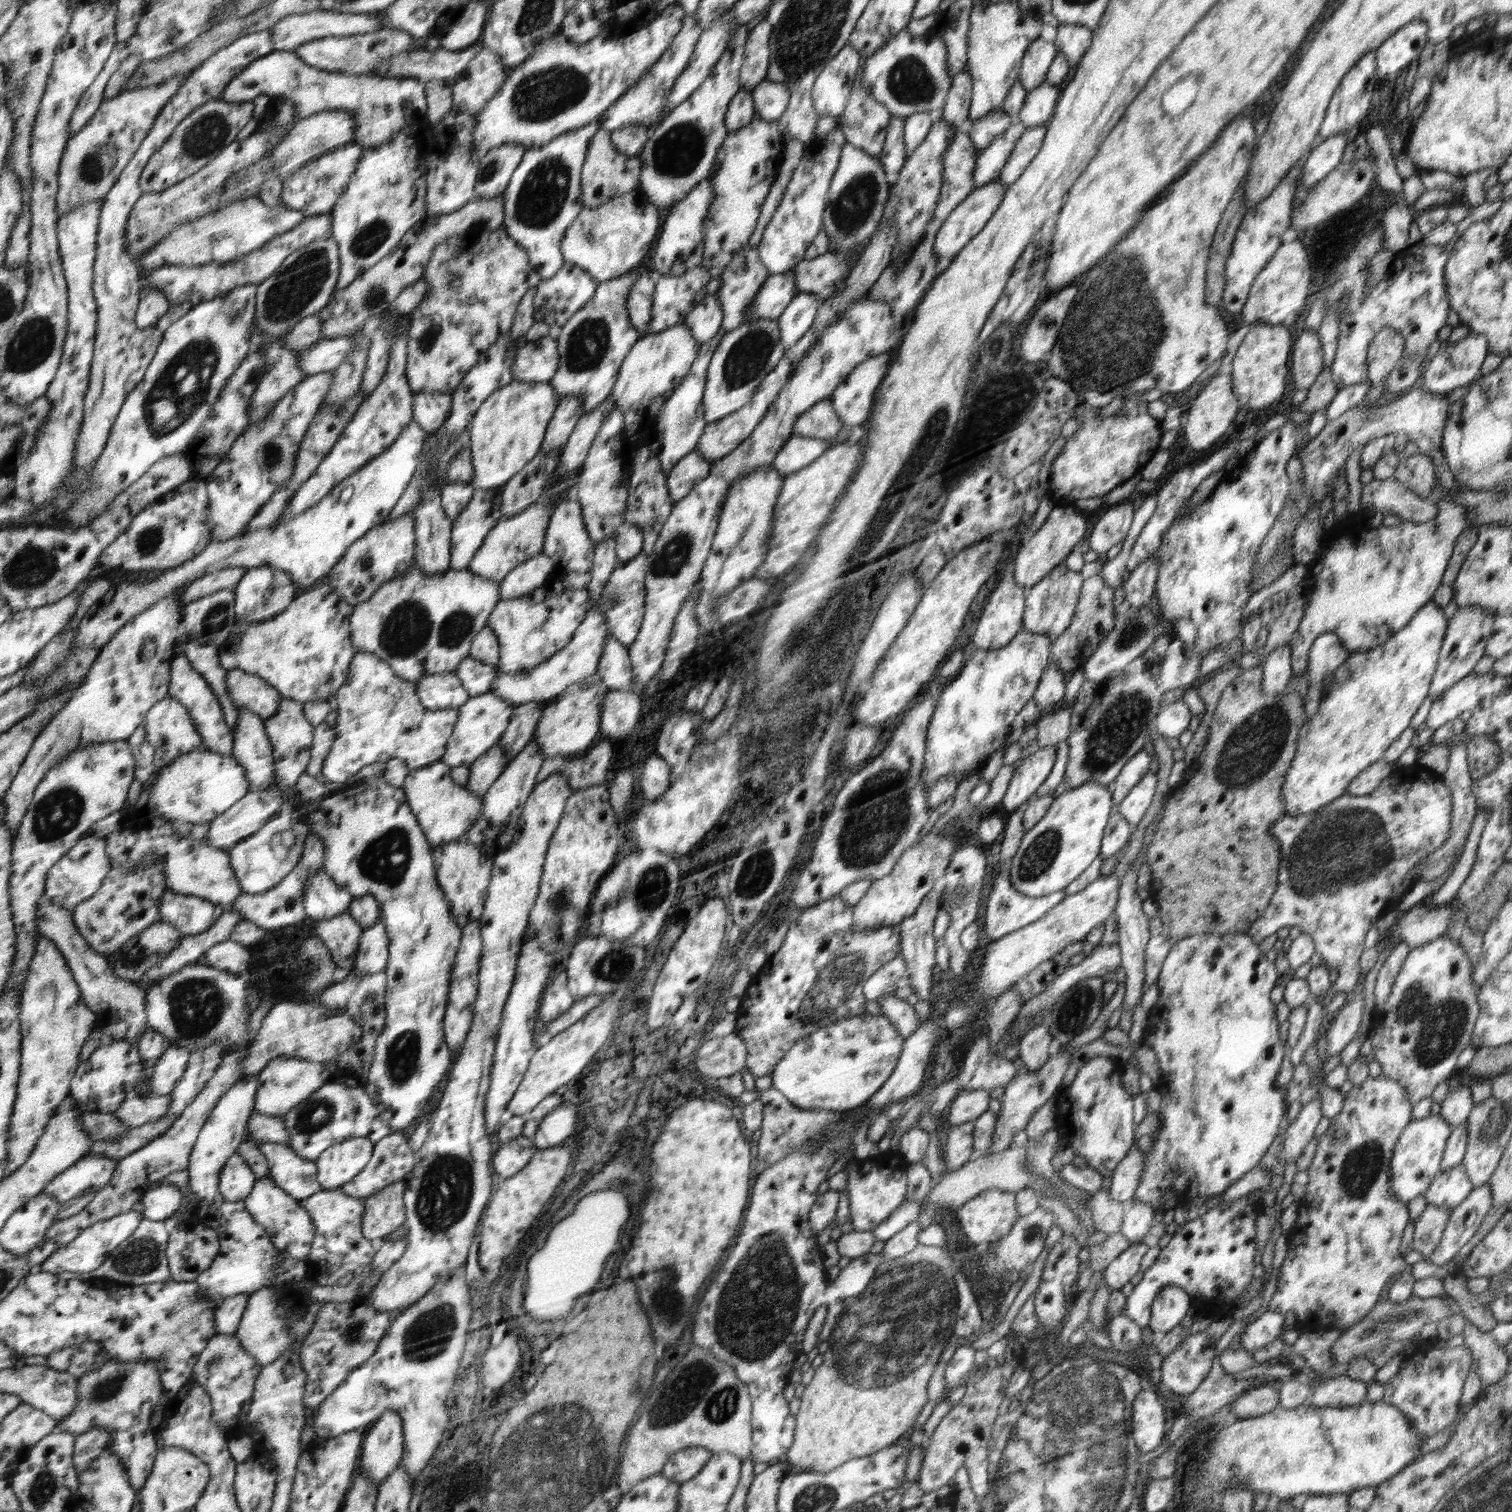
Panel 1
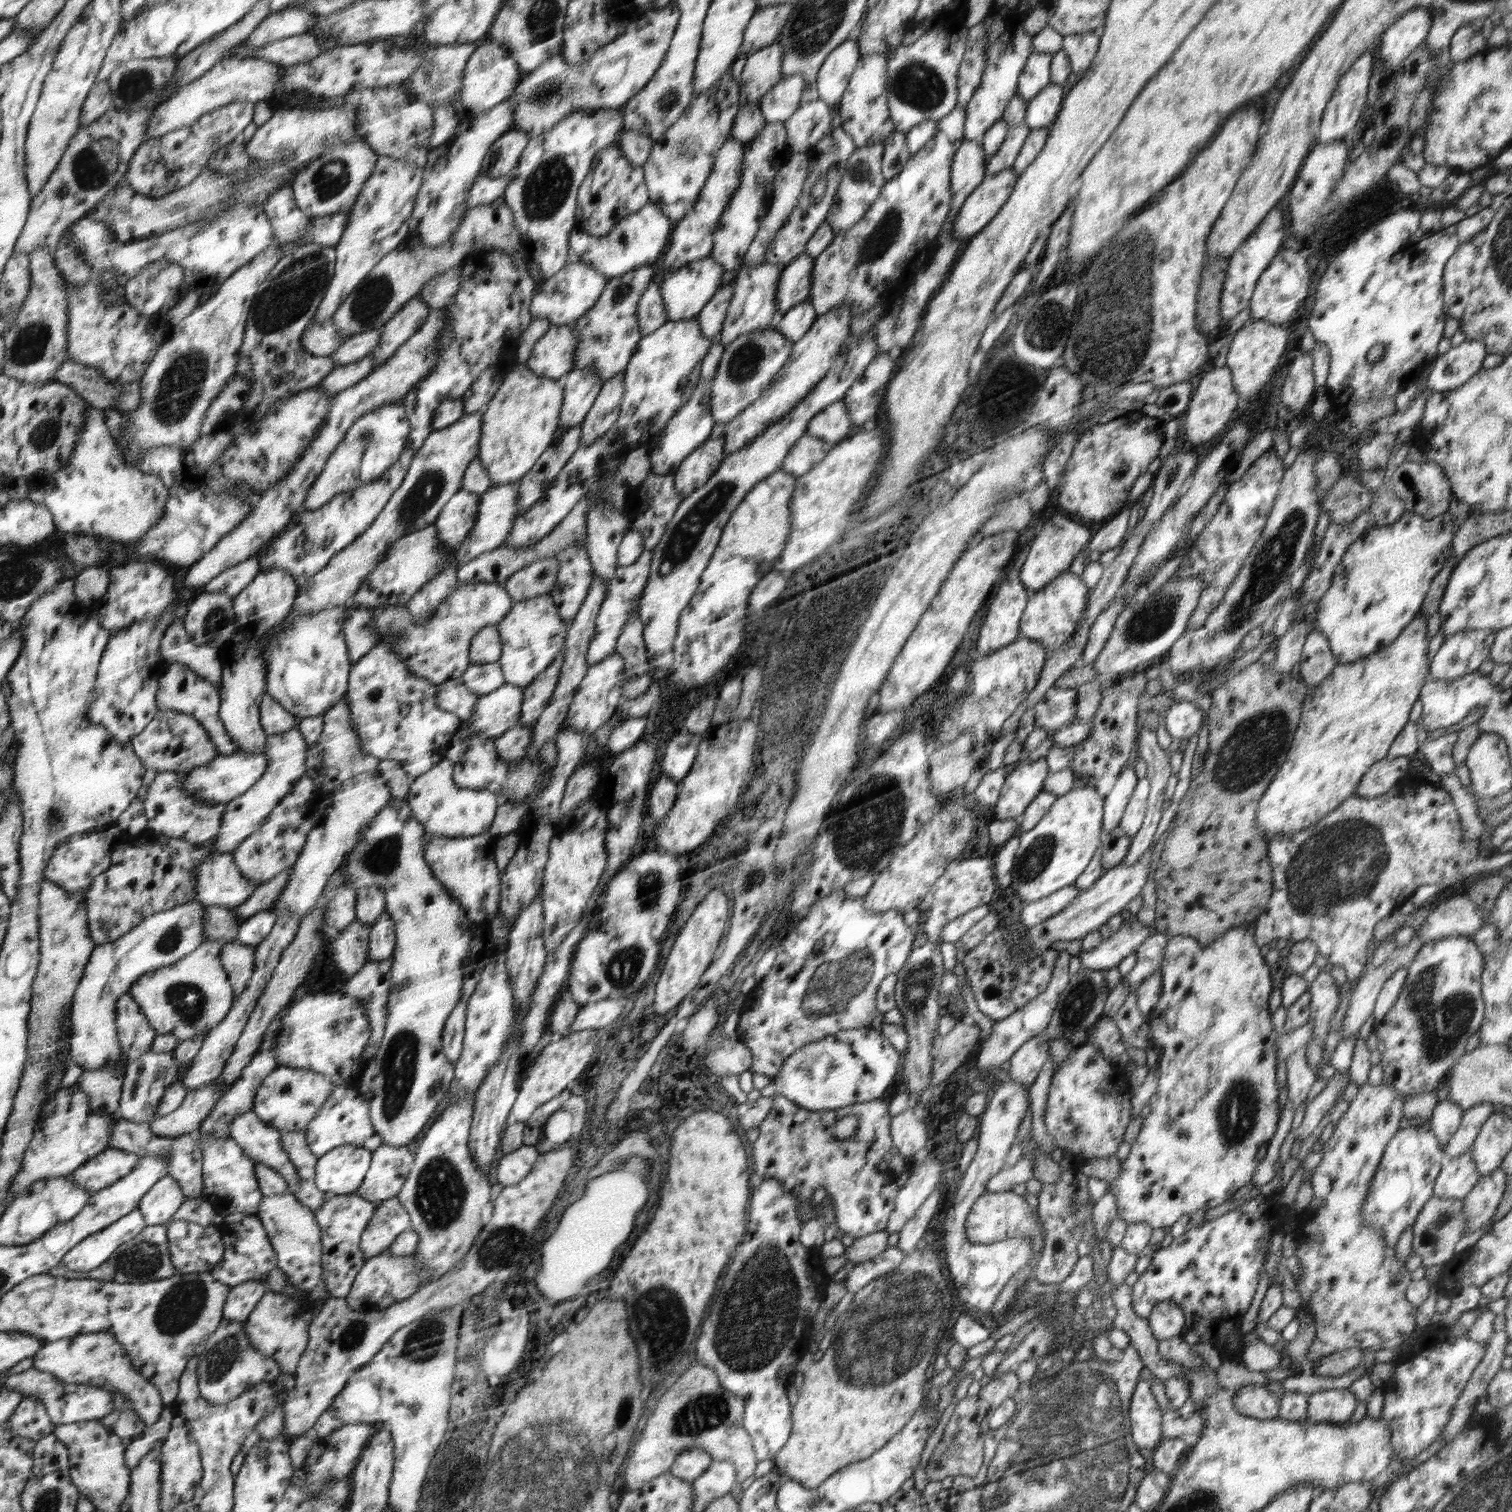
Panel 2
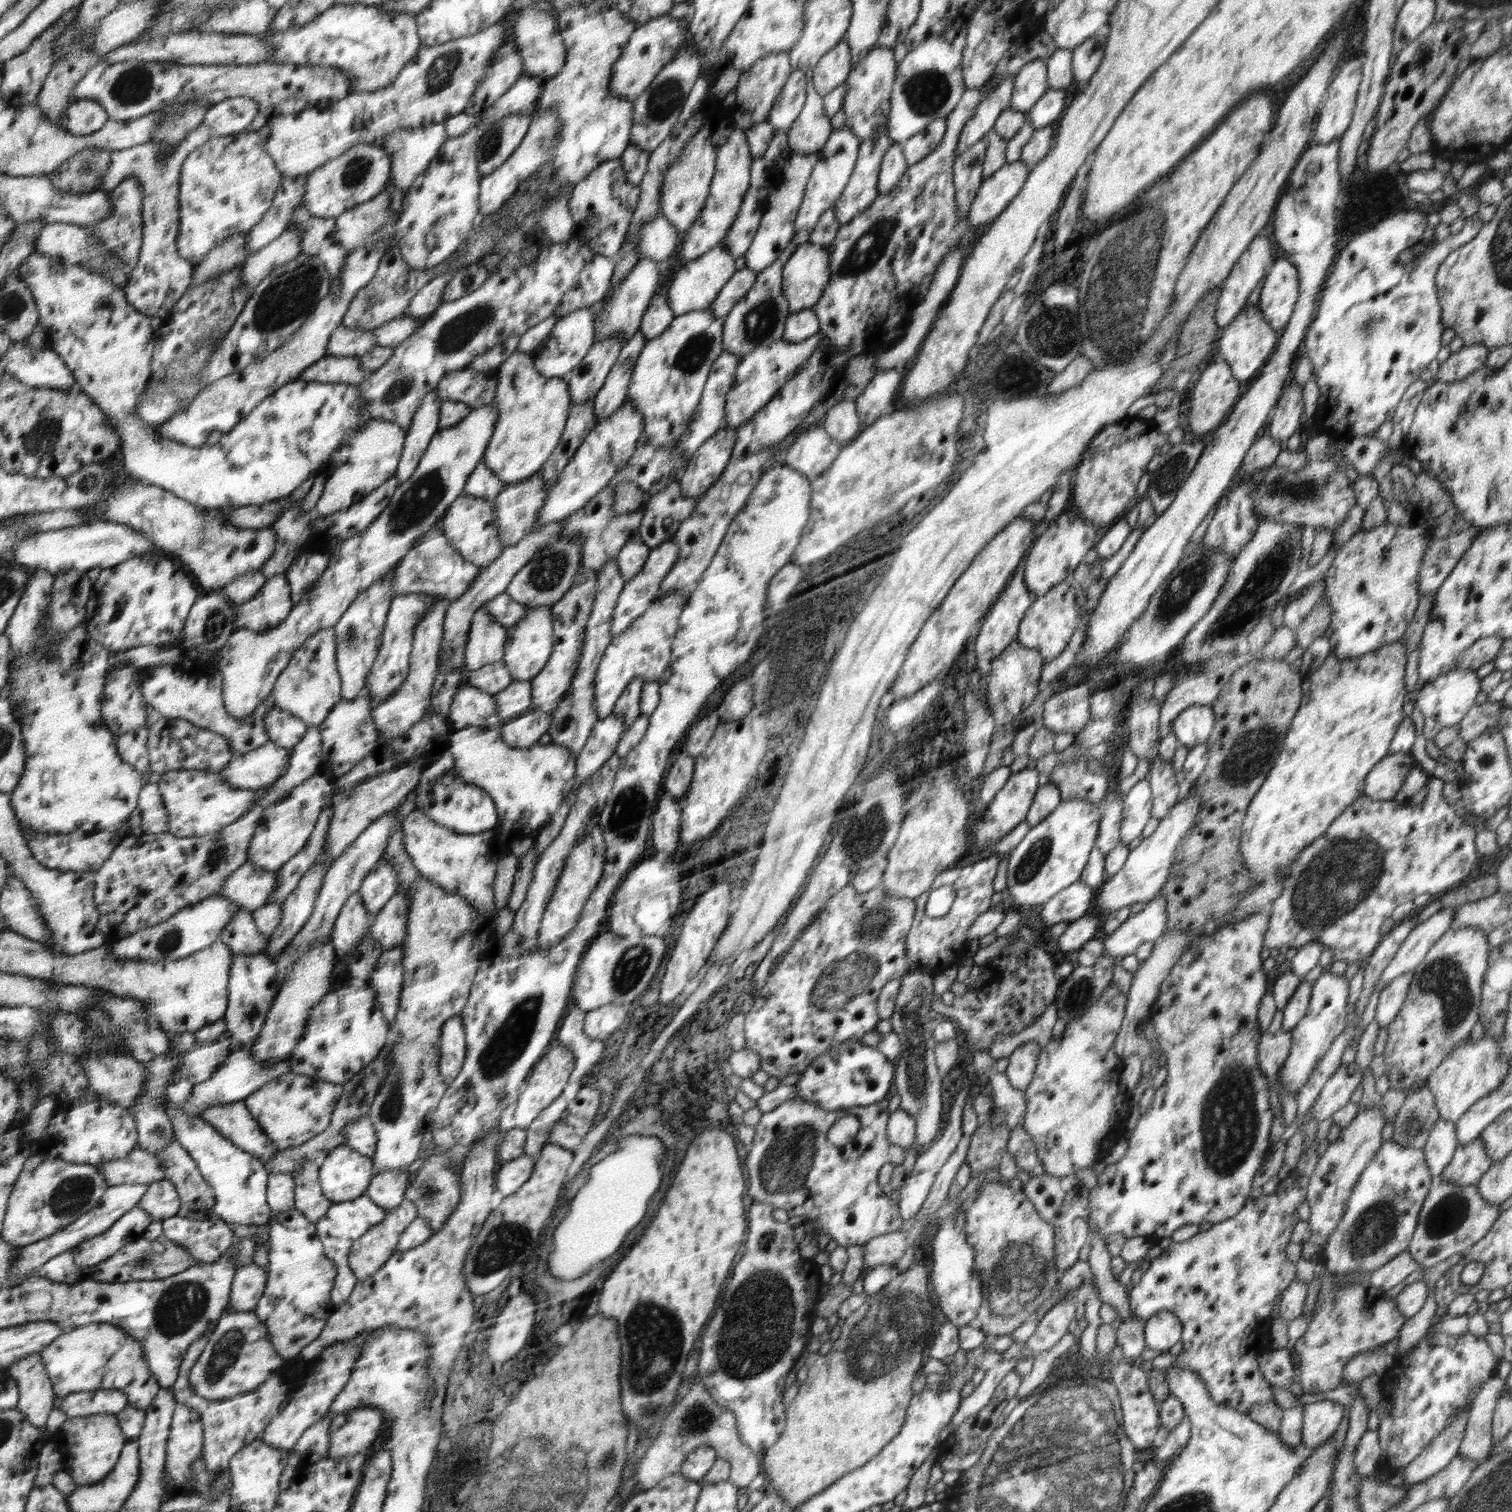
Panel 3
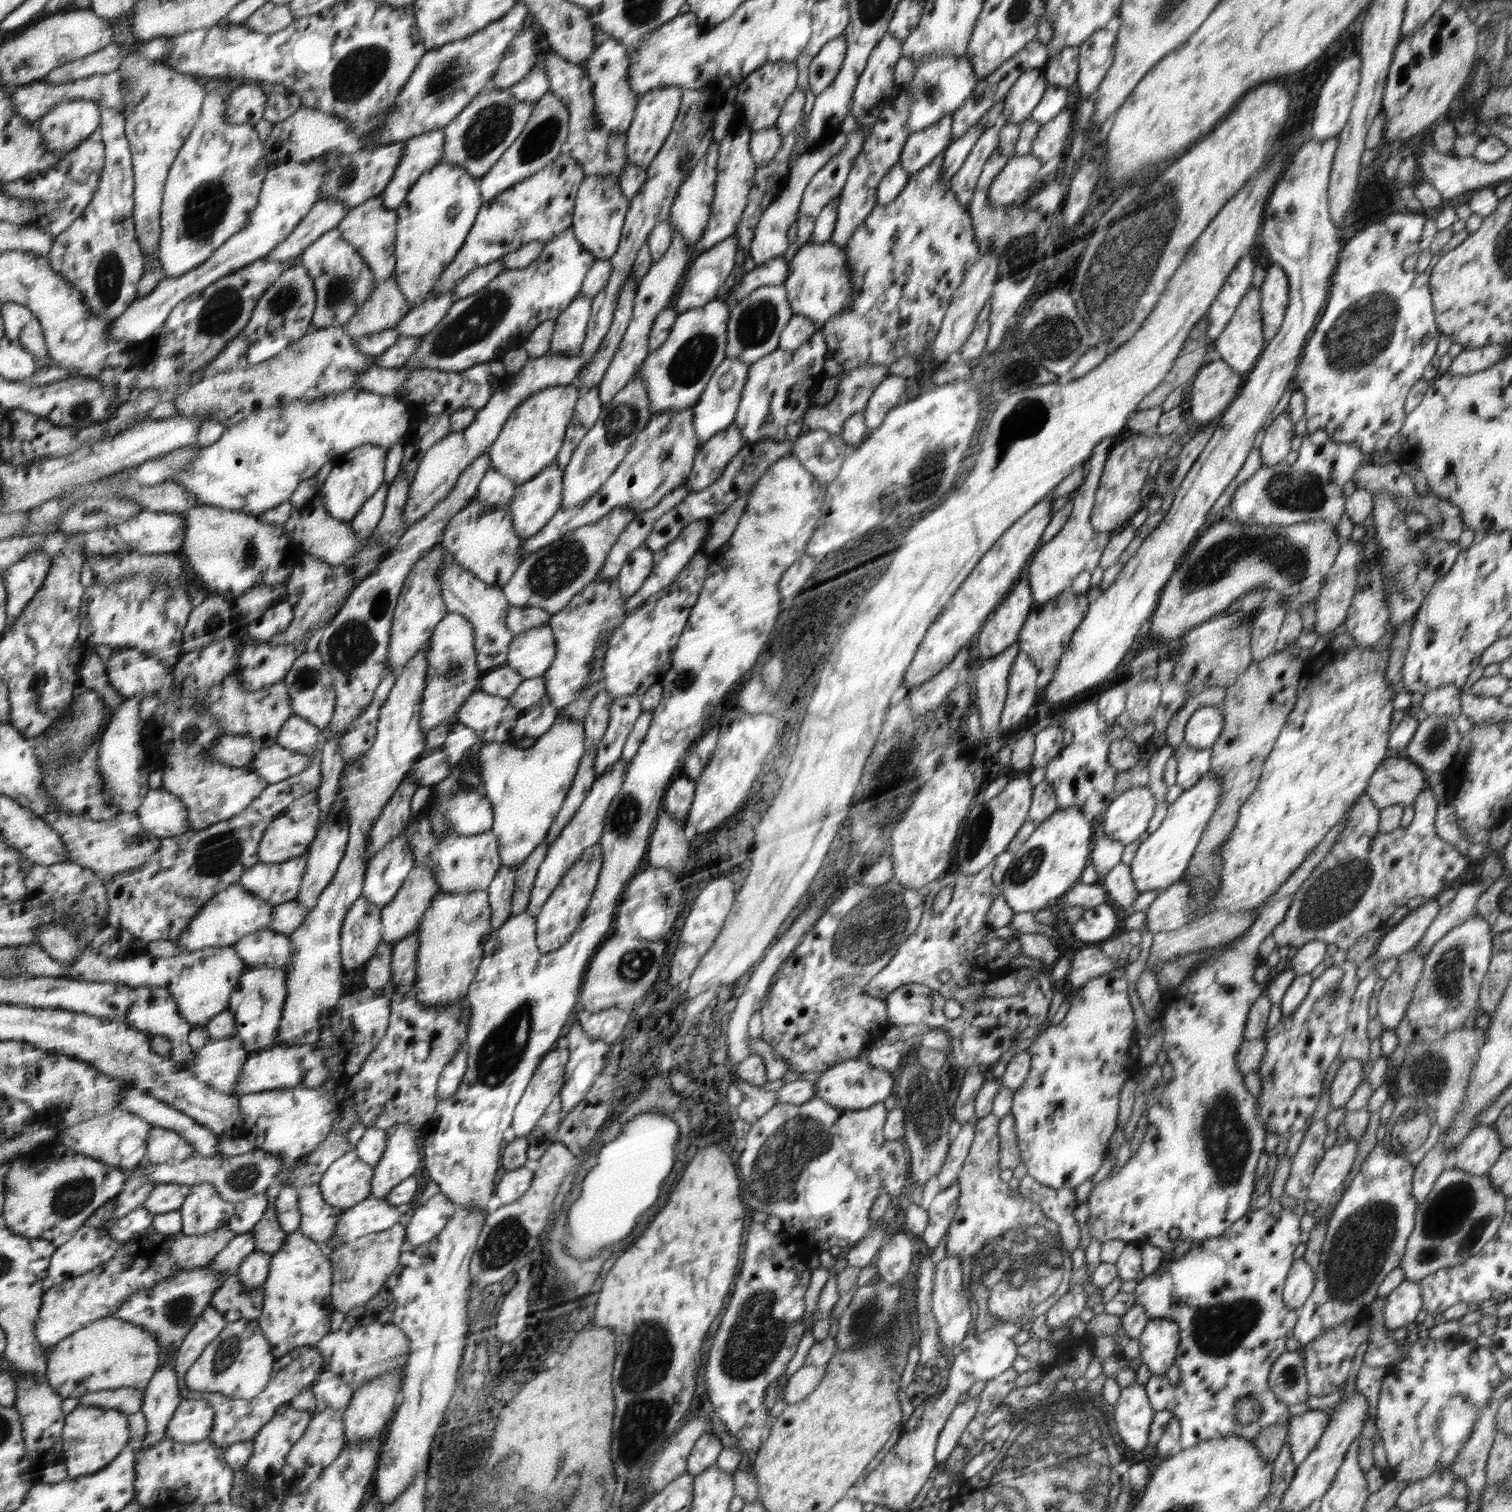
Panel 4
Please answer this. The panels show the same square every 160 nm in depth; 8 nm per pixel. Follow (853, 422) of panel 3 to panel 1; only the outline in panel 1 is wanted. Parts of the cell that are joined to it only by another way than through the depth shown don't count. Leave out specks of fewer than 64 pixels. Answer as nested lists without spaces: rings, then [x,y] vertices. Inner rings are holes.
[[[823,398],[814,403],[806,413],[802,414],[802,417],[798,417],[792,434],[833,441],[842,426],[842,422],[838,420],[838,416],[832,410],[830,399]]]

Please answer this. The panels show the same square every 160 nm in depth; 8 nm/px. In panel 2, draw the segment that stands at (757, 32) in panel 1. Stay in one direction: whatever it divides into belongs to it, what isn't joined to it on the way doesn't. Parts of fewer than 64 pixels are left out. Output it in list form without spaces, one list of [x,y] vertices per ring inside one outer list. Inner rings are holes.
[[[778,42],[763,46],[747,56],[741,82],[743,105],[760,105],[763,96],[782,80],[780,76],[782,57],[782,47]]]

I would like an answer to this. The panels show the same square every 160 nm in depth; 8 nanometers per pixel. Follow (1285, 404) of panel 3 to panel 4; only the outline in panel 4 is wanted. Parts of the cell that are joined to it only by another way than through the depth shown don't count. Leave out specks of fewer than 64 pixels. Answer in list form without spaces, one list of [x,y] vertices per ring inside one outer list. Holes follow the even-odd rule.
[[[1286,408],[1264,431],[1265,436],[1260,448],[1262,466],[1276,466],[1286,459],[1291,451],[1292,438],[1295,436],[1294,428],[1295,426],[1290,423],[1290,415]]]

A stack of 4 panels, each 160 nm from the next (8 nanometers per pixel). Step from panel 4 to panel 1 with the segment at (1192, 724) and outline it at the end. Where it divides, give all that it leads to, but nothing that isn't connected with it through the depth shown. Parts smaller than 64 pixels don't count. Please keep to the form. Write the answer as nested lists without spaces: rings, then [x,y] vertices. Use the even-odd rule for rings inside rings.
[[[1178,699],[1155,716],[1154,730],[1165,738],[1179,737],[1184,730],[1188,729],[1190,720],[1192,714],[1189,706],[1183,699]]]

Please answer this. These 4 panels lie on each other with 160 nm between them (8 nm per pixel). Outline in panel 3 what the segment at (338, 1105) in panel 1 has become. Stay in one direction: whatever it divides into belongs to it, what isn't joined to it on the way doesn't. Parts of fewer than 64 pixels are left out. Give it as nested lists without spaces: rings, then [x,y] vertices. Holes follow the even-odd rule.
[[[363,1114],[352,1124],[344,1127],[343,1137],[346,1146],[357,1150],[360,1154],[373,1158],[377,1143],[377,1134],[368,1115]]]

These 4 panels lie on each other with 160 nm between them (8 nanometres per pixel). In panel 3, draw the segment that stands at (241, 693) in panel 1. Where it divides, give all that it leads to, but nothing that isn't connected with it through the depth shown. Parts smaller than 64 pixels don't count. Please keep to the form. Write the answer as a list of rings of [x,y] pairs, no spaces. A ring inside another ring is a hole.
[[[276,706],[270,709],[265,718],[265,729],[269,740],[289,750],[300,742],[308,727],[309,725],[291,712]]]

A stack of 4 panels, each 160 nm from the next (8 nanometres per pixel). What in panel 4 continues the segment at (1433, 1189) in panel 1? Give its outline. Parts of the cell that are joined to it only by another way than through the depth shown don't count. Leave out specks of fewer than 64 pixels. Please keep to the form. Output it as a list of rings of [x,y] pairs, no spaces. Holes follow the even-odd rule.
[[[1495,1124],[1476,1127],[1455,1148],[1454,1168],[1480,1177],[1487,1174],[1504,1149]]]

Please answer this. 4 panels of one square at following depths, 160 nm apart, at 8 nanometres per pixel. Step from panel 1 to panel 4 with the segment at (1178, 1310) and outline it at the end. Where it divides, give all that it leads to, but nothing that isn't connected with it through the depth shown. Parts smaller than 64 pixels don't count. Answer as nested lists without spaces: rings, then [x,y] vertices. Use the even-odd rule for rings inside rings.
[[[1166,1318],[1149,1319],[1142,1334],[1138,1337],[1141,1362],[1144,1362],[1152,1377],[1166,1376],[1175,1362],[1180,1342],[1180,1331],[1177,1322]]]

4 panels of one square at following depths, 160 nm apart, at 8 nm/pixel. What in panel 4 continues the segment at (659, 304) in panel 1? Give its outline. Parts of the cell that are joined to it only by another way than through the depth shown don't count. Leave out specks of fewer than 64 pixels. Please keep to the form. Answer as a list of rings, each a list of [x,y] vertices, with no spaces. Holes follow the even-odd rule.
[[[732,235],[716,244],[716,246],[709,248],[706,252],[693,256],[684,276],[684,286],[680,290],[680,297],[676,300],[675,310],[678,314],[685,313],[691,308],[700,309],[707,302],[716,299],[715,294],[720,286],[724,285],[726,280],[731,279],[731,276],[737,271],[736,256],[739,251],[738,239]]]

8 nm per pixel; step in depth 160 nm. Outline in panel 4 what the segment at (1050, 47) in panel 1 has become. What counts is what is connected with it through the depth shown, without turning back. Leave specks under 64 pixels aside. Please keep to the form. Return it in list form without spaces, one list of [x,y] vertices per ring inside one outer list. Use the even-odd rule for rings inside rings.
[[[1043,66],[1028,70],[1016,79],[1003,101],[1001,122],[1022,124],[1030,118],[1048,86],[1044,72]]]

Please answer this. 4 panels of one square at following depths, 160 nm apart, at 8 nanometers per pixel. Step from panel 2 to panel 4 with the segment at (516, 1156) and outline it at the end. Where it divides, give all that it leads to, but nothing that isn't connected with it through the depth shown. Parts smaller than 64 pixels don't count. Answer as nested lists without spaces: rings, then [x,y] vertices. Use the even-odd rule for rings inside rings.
[[[527,1160],[520,1168],[501,1173],[495,1190],[498,1204],[508,1205],[518,1200],[531,1185],[538,1165],[538,1161]]]

